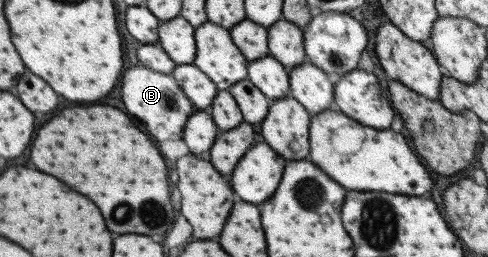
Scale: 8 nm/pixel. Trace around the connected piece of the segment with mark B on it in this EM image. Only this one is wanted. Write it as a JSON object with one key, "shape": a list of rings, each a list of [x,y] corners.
{"shape":[[[134,66],[122,75],[122,103],[126,105],[126,113],[142,123],[146,131],[156,139],[156,141],[166,141],[166,139],[180,139],[182,130],[188,116],[194,111],[188,97],[182,93],[182,89],[176,85],[172,76],[164,73],[156,73],[152,69],[142,66]]]}

